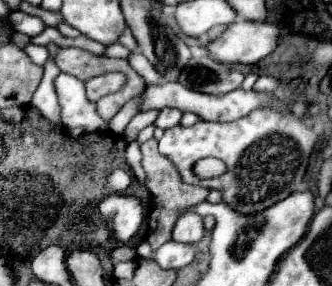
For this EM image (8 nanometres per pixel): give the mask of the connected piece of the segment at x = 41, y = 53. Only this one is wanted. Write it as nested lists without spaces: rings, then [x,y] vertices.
[[[32,43],[28,44],[24,51],[34,64],[40,66],[44,66],[46,64],[47,58],[49,57],[46,47],[34,45]]]

